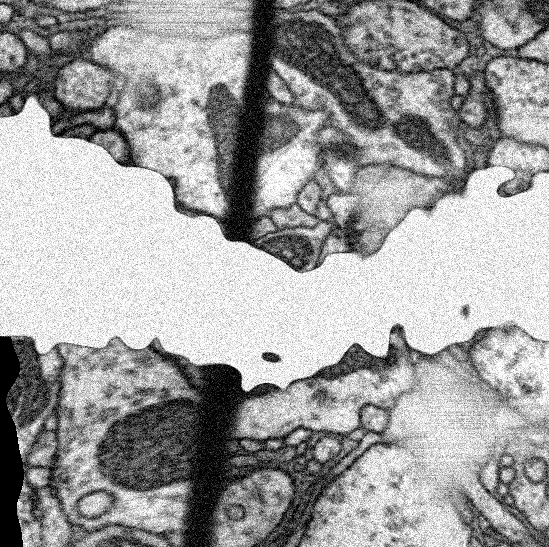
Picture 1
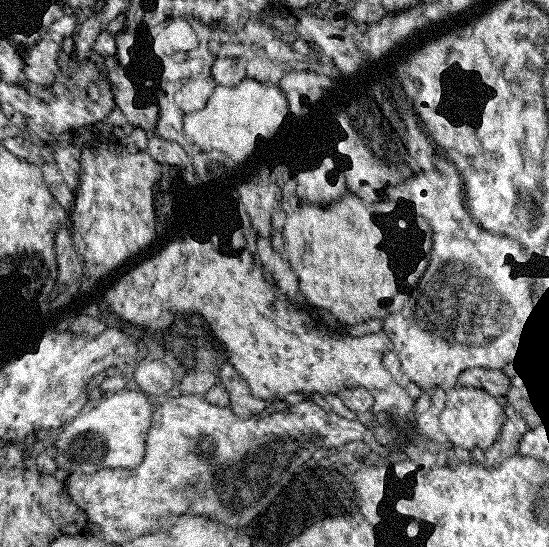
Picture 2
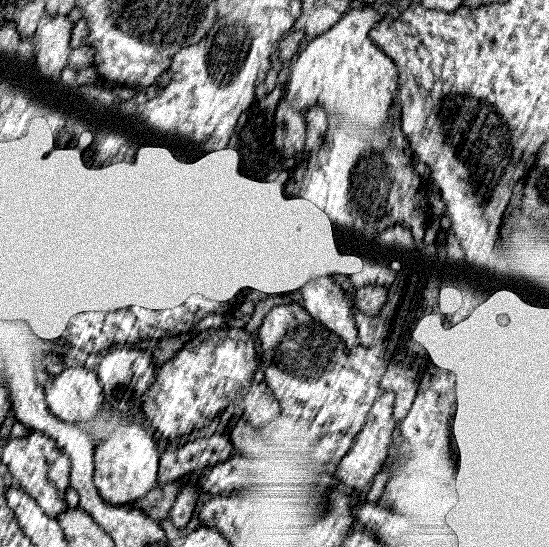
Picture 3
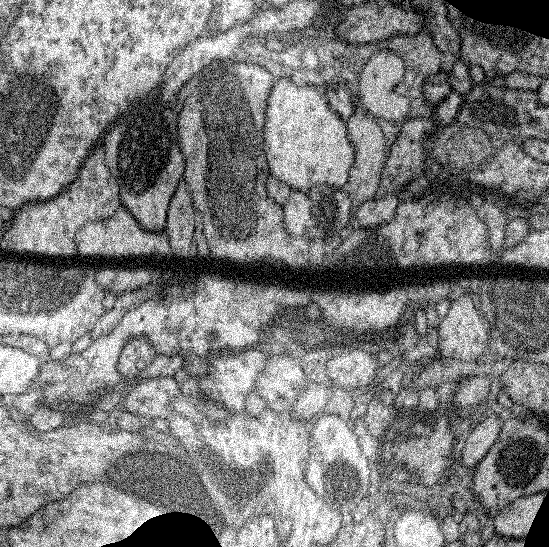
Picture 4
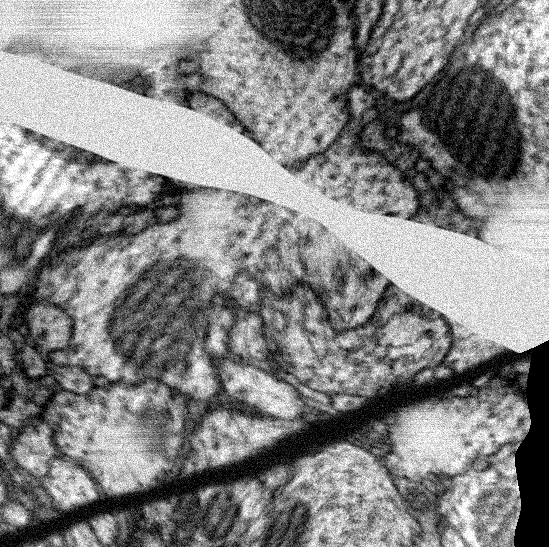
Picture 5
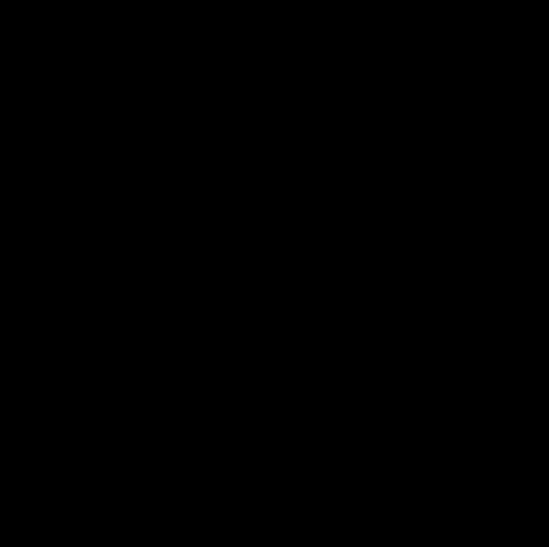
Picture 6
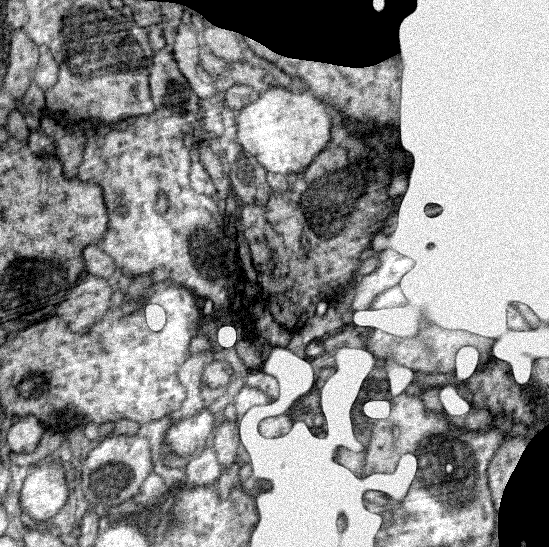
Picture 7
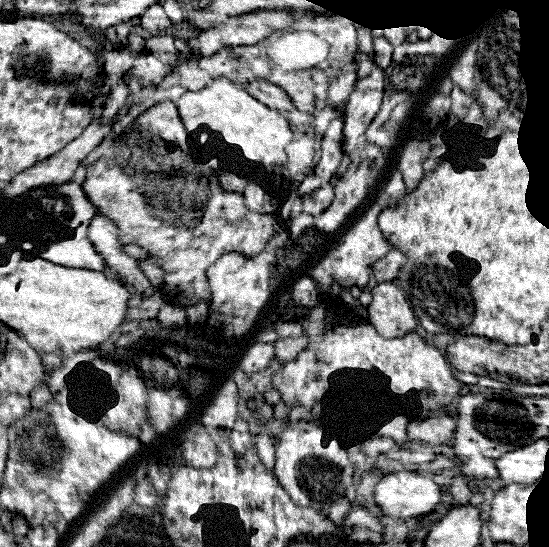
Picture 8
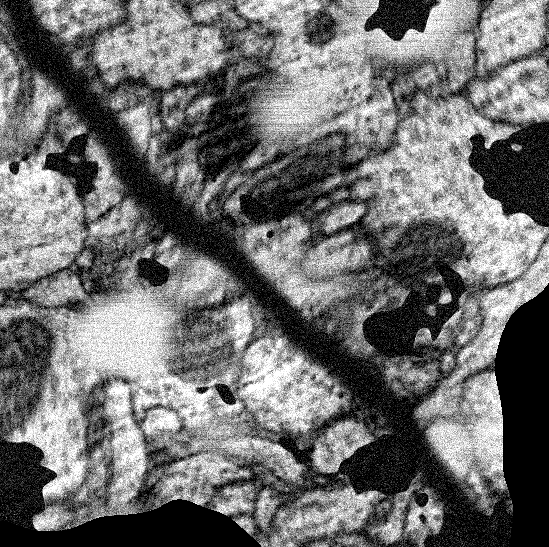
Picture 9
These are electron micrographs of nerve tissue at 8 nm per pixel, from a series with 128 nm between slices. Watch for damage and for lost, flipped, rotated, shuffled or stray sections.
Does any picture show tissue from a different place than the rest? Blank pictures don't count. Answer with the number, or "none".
1

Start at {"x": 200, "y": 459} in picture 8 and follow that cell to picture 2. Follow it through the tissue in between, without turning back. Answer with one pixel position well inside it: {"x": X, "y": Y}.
{"x": 216, "y": 396}

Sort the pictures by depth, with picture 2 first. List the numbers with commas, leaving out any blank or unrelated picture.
2, 4, 8, 7, 3, 9, 5

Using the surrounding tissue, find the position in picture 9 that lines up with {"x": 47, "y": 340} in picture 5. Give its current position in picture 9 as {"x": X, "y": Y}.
{"x": 180, "y": 425}

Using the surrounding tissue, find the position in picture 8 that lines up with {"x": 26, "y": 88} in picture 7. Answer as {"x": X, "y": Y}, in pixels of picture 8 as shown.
{"x": 461, "y": 95}

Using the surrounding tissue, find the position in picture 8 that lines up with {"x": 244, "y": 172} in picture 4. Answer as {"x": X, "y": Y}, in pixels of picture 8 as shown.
{"x": 193, "y": 187}

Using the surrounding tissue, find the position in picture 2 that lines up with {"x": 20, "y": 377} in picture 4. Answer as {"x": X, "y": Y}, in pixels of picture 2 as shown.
{"x": 459, "y": 421}

